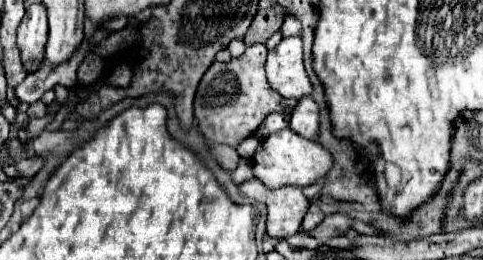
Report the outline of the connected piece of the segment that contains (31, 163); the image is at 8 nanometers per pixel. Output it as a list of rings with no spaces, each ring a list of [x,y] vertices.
[[[24,158],[16,164],[16,170],[18,170],[20,178],[30,178],[42,168],[42,162],[44,162],[42,158]]]

